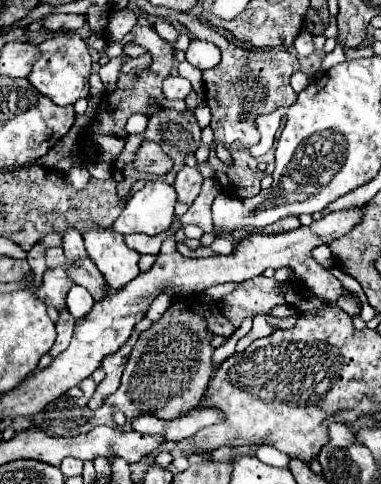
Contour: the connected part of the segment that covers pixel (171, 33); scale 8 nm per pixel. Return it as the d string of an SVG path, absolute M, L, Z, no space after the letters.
M158 19L156 23L154 23L154 27L156 27L156 31L158 31L158 35L162 37L162 39L166 39L172 47L176 45L176 39L178 39L178 31L168 23L168 21L162 21L162 19Z

